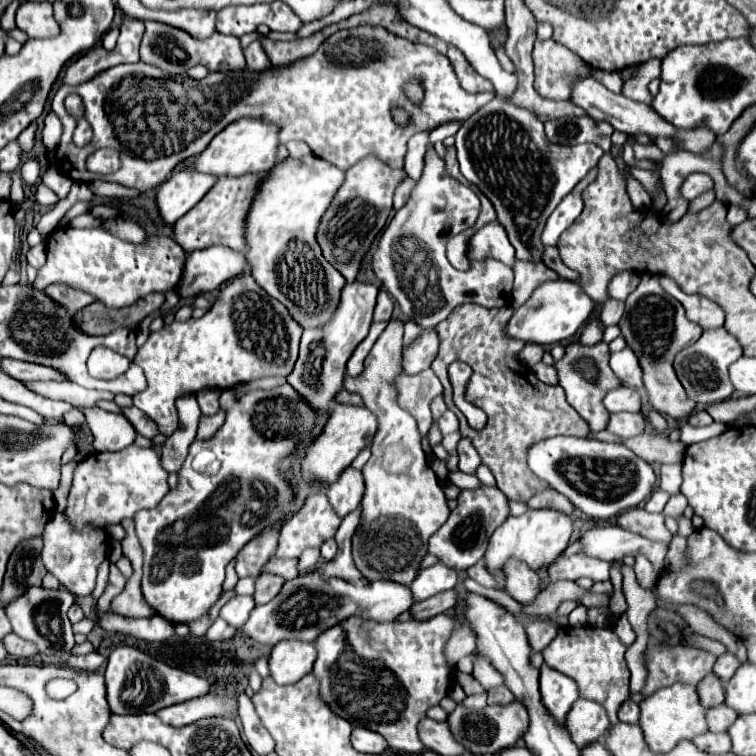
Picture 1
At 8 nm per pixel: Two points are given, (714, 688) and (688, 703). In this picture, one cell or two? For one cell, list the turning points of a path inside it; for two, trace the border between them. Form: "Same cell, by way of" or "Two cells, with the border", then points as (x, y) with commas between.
Two cells, with the border (695, 685), (696, 694), (697, 697), (700, 699), (701, 707), (707, 709)

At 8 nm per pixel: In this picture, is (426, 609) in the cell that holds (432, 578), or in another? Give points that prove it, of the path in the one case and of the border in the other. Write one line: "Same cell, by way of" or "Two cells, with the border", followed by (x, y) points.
Two cells, with the border (415, 601), (427, 600), (428, 598), (431, 598), (432, 596), (437, 596), (438, 594), (445, 592), (446, 590), (454, 589)

